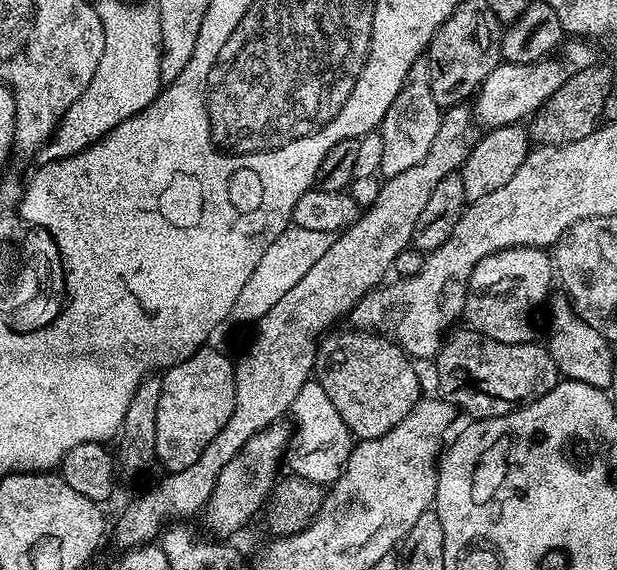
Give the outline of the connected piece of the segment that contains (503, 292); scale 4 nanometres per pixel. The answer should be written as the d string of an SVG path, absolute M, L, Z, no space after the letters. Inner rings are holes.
M522 245L502 249L481 259L467 282L467 298L463 304L462 320L470 328L501 343L534 342L535 325L531 316L539 304L548 300L553 281L553 257L546 248Z

